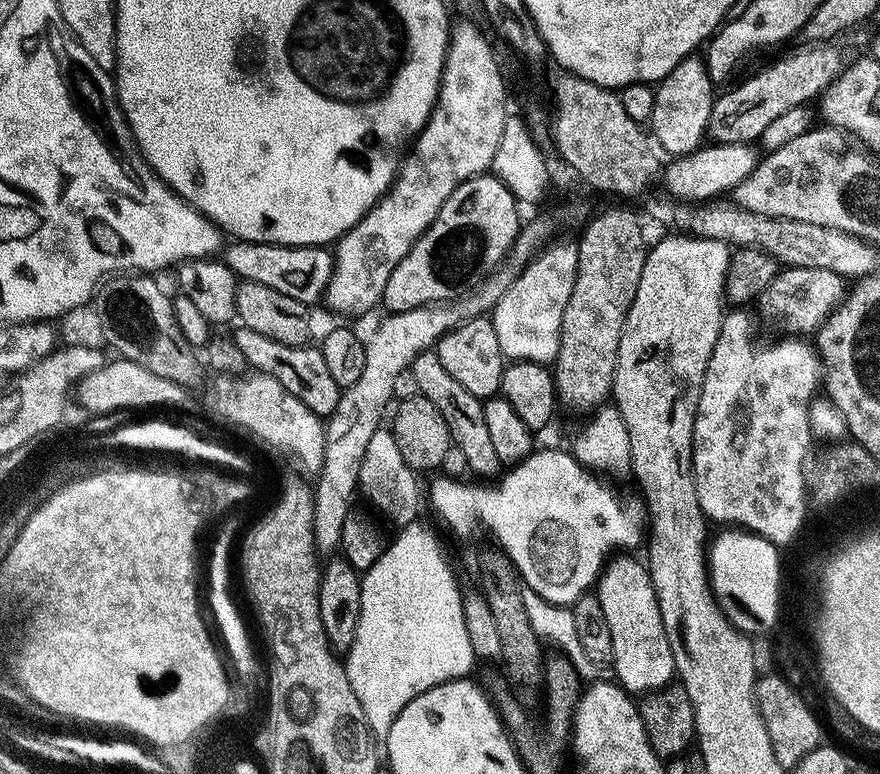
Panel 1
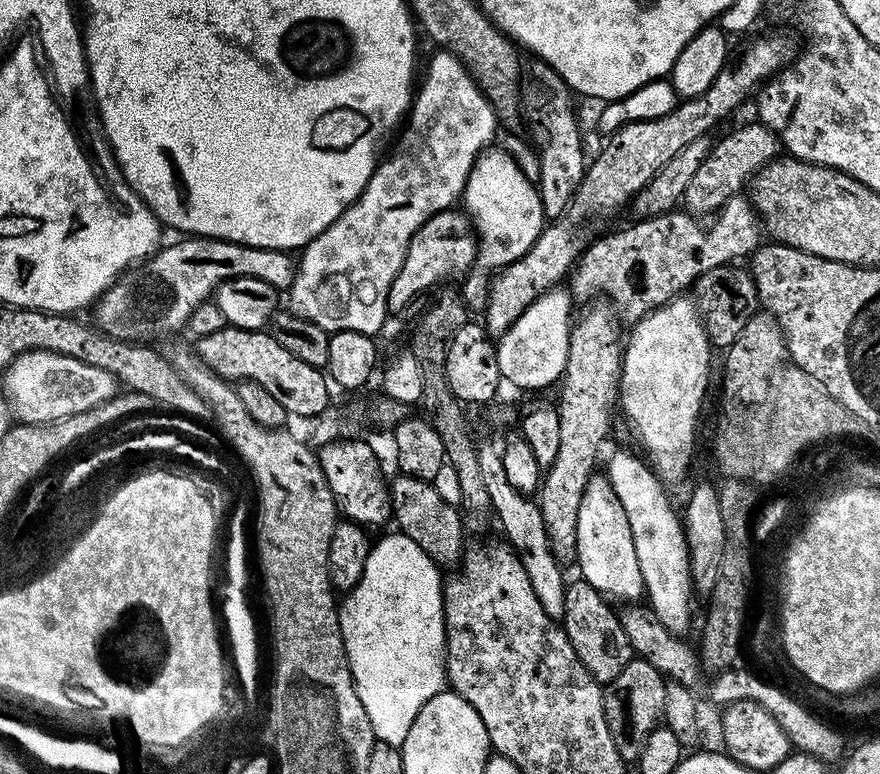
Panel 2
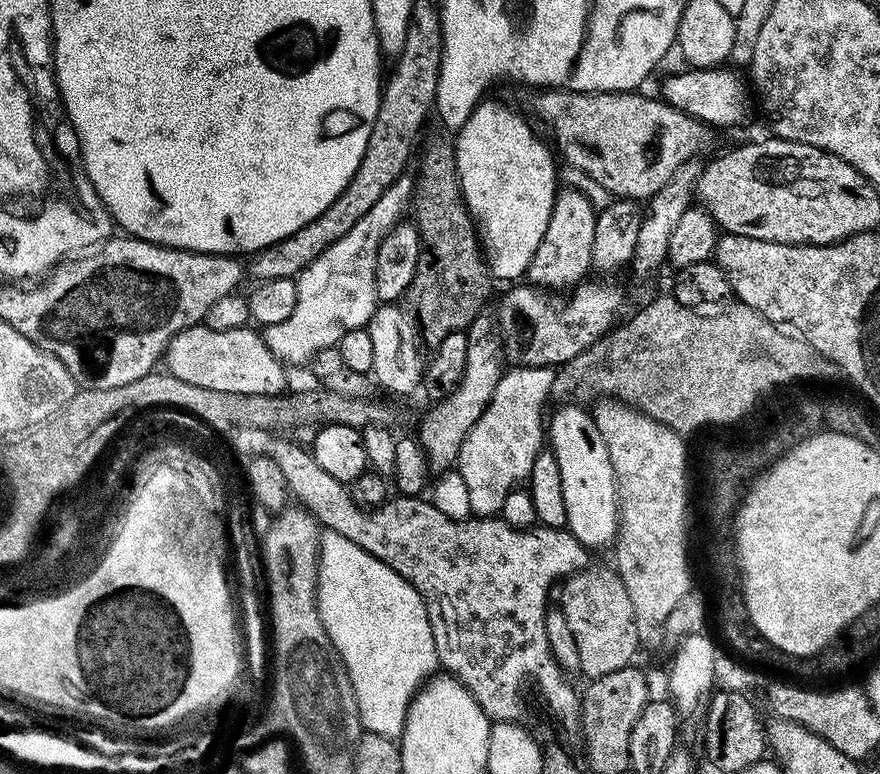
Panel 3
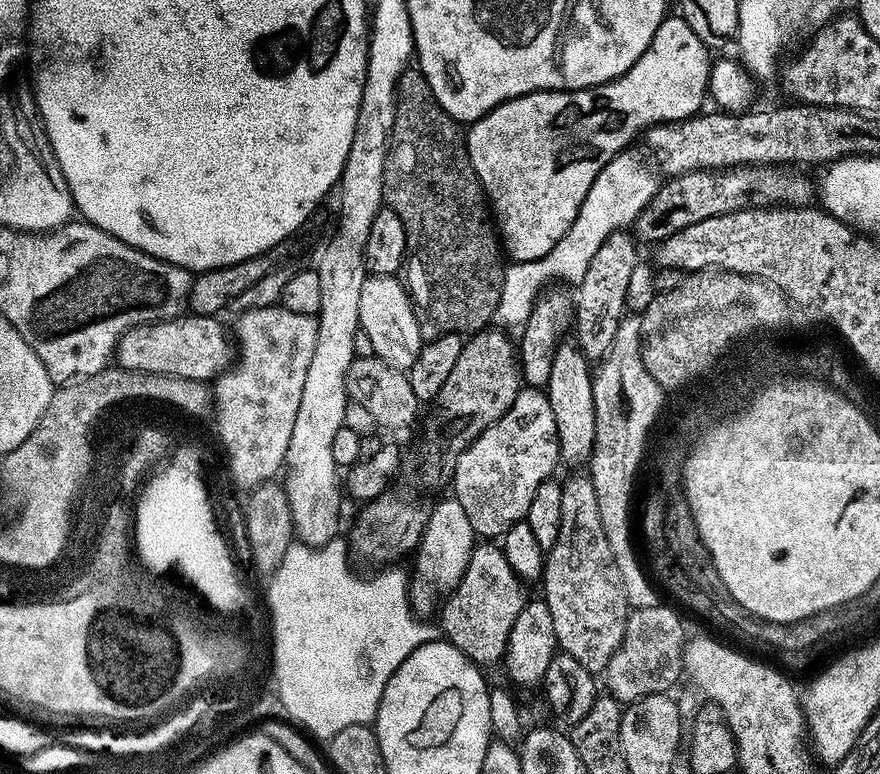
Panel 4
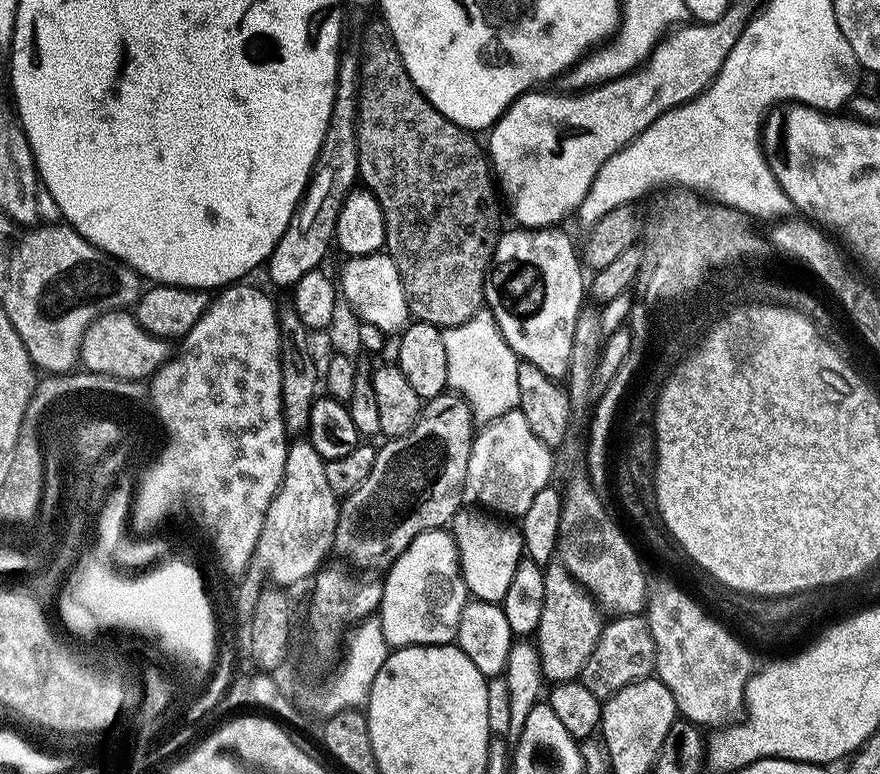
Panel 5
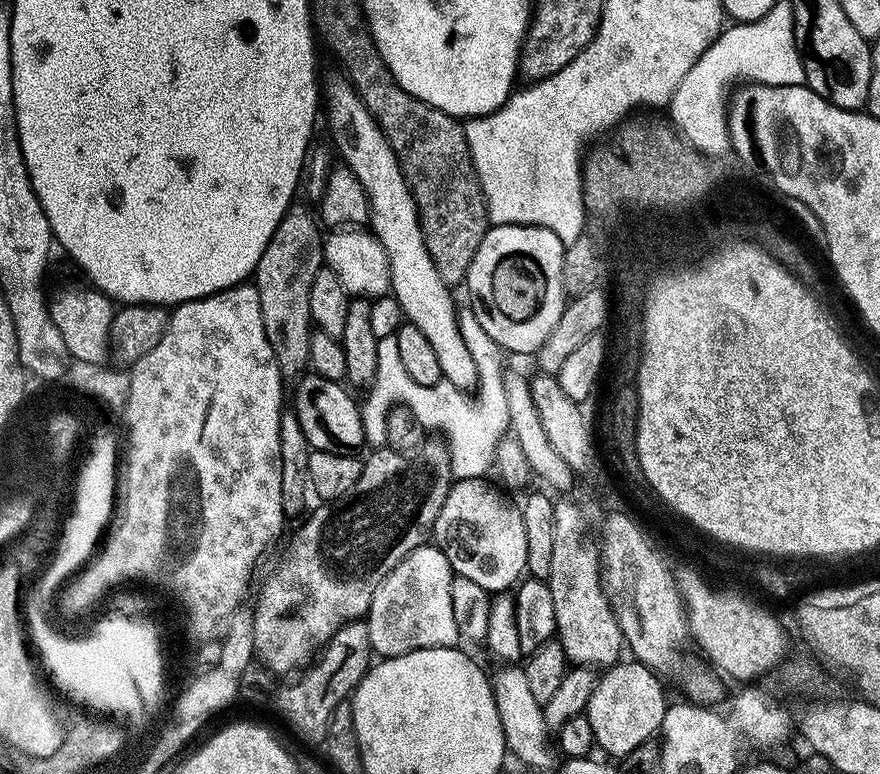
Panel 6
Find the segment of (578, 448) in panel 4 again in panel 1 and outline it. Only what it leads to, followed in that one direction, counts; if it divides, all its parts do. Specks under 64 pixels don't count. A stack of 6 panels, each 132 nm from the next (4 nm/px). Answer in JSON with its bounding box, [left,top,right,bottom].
[598,554,676,694]

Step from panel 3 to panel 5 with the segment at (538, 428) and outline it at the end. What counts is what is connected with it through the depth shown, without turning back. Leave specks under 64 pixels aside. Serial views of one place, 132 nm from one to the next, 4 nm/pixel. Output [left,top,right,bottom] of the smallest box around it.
[467,408,555,518]

